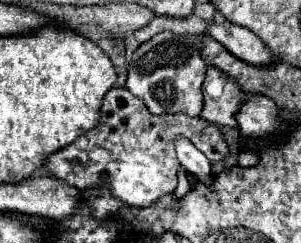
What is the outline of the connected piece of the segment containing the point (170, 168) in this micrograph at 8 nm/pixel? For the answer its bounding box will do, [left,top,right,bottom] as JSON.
[43,88,227,206]

